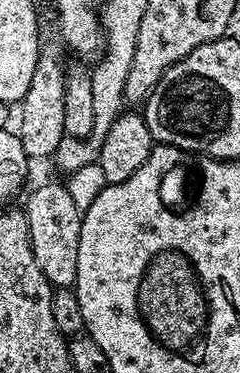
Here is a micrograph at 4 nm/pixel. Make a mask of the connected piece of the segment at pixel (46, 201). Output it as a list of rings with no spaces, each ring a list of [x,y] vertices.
[[[48,182],[40,186],[22,206],[28,221],[28,235],[34,252],[34,260],[46,276],[46,280],[56,288],[72,288],[76,285],[78,272],[78,236],[82,211],[71,200],[67,185]]]

